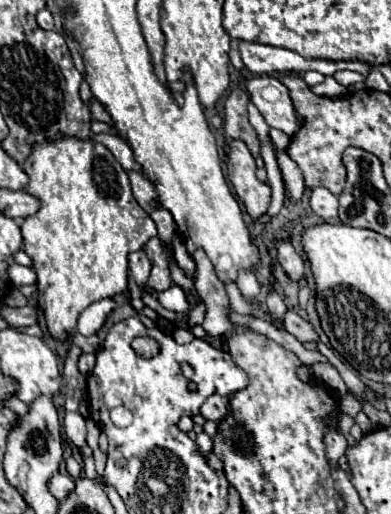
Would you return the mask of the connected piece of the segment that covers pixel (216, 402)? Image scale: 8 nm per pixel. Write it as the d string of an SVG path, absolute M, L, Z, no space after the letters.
M220 395L208 397L206 403L202 405L202 415L208 421L222 421L224 417L228 417L228 399Z

